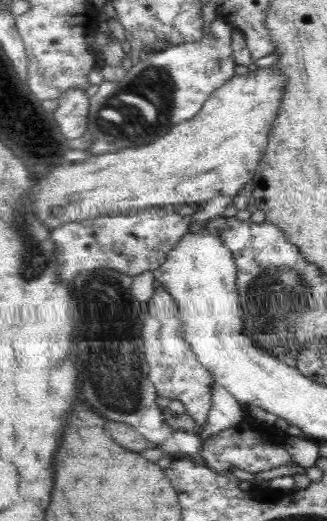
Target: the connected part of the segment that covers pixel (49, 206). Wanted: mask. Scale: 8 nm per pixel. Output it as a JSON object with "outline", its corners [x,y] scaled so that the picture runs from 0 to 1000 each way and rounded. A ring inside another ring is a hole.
{"outline":[[[826,127],[716,144],[685,165],[642,180],[618,209],[587,228],[526,242],[514,255],[471,274],[278,298],[235,311],[171,319],[144,334],[110,342],[98,374],[104,411],[156,443],[183,432],[287,420],[294,415],[407,409],[453,397],[615,393],[642,382],[722,376],[792,322],[823,274],[829,232],[841,228],[853,194],[869,180],[869,161],[872,144],[826,132]]]}

